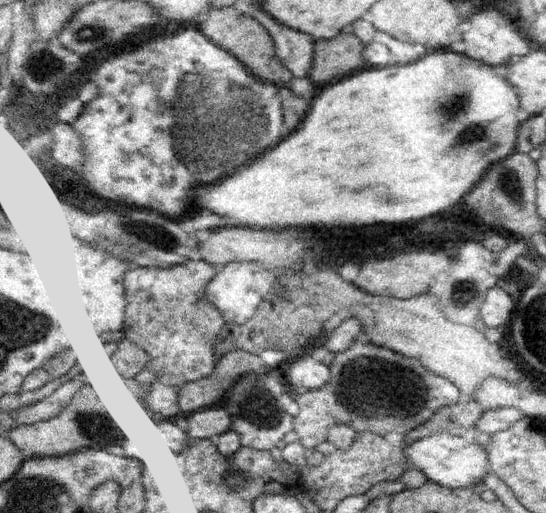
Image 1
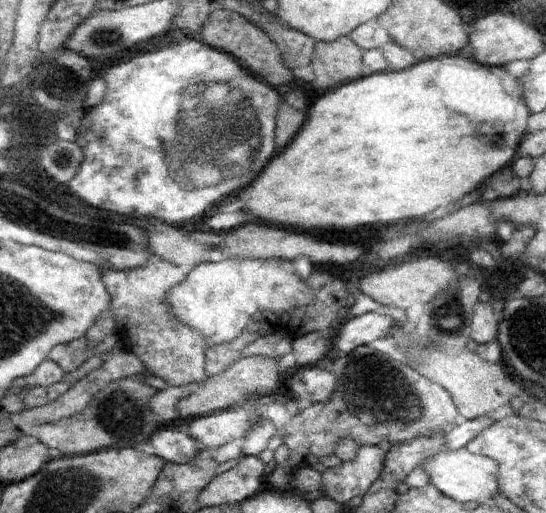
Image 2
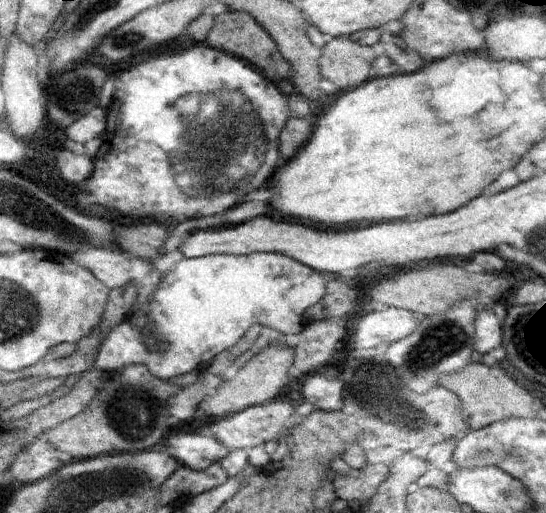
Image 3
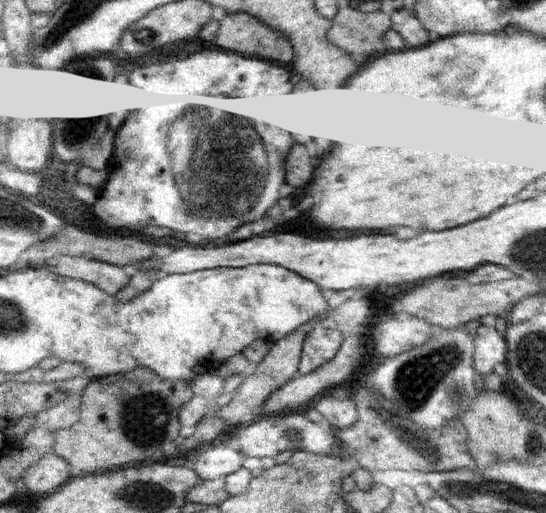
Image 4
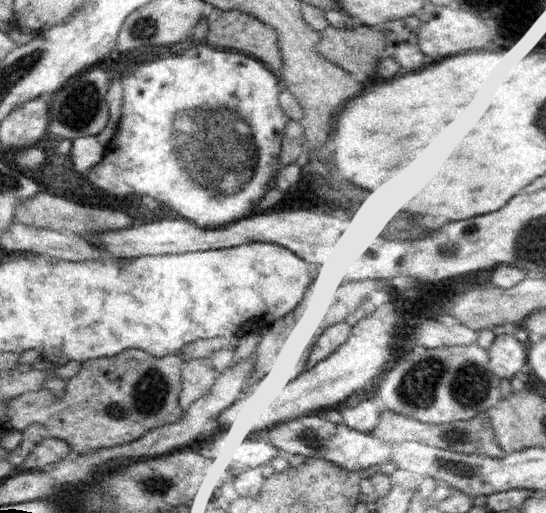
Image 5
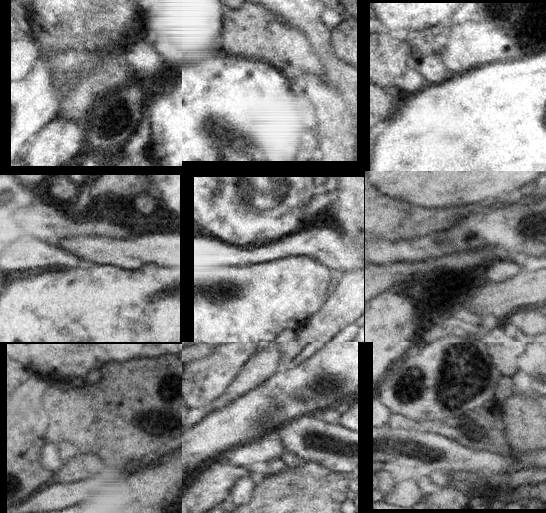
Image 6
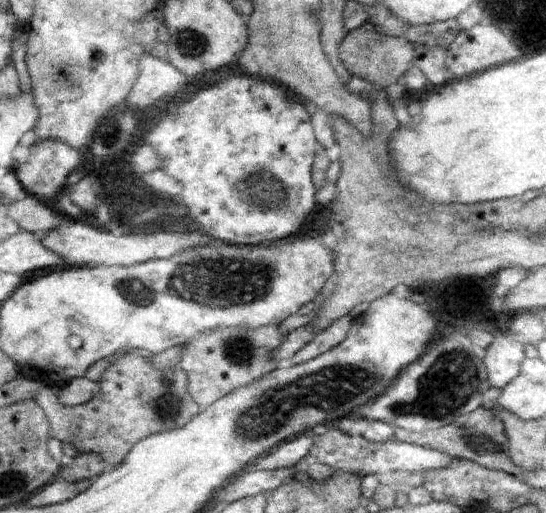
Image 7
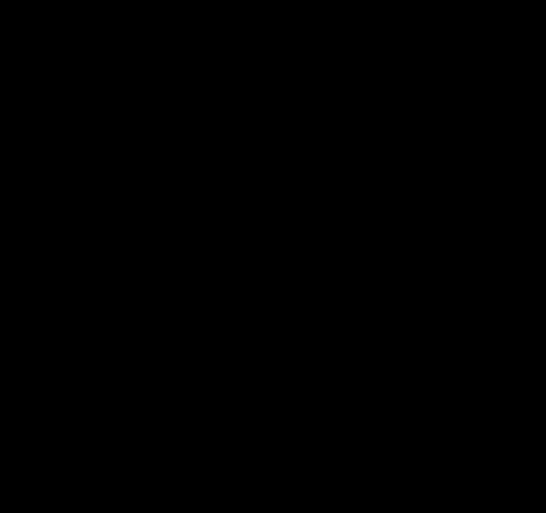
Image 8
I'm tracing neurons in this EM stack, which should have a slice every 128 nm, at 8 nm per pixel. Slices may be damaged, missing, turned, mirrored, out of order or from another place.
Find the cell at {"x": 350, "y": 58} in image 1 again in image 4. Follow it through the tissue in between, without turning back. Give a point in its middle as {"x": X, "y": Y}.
{"x": 356, "y": 32}

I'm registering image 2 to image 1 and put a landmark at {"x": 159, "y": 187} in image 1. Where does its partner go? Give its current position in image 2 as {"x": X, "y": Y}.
{"x": 143, "y": 195}

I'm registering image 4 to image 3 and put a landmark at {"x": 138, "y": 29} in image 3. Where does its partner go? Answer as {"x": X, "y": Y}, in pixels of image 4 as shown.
{"x": 138, "y": 25}

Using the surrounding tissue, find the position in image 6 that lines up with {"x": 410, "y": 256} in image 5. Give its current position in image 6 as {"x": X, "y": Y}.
{"x": 400, "y": 248}

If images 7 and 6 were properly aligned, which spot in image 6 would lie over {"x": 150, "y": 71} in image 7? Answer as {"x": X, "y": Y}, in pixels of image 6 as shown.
{"x": 161, "y": 66}

